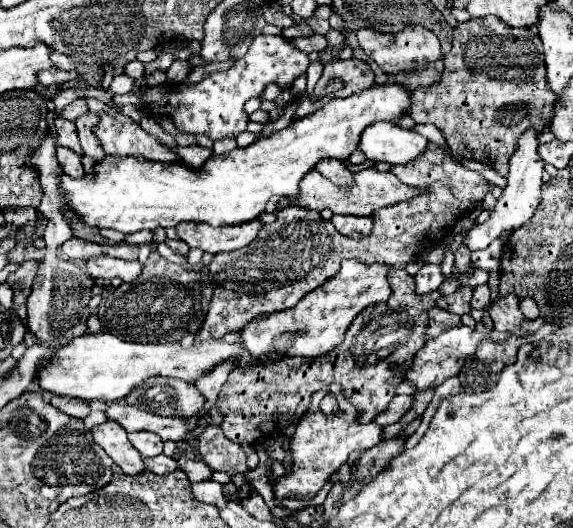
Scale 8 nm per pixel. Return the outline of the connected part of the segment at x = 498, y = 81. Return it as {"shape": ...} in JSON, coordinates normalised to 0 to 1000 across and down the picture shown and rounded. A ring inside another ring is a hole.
{"shape":[[[839,32],[822,36],[815,44],[801,44],[791,63],[791,93],[777,108],[777,134],[766,161],[724,169],[717,180],[721,199],[710,218],[724,233],[756,233],[780,263],[787,278],[815,282],[815,297],[829,305],[843,305],[871,331],[885,331],[892,290],[899,290],[906,275],[906,259],[920,244],[948,248],[965,225],[965,199],[972,180],[958,169],[951,146],[951,116],[944,108],[944,74],[934,55],[899,55],[871,40],[867,32]]]}

